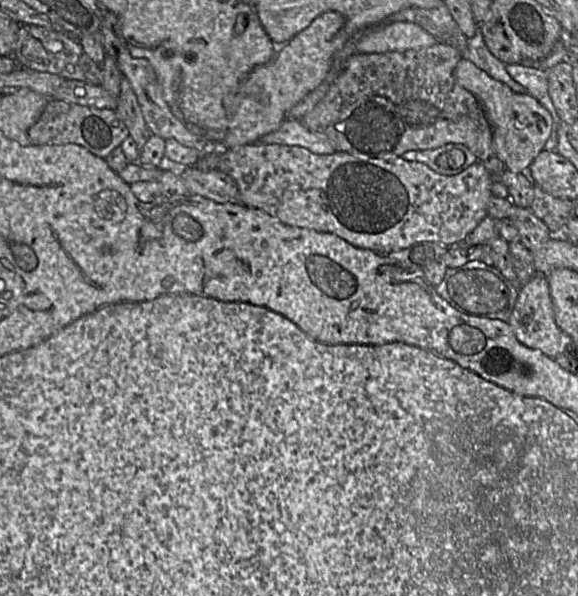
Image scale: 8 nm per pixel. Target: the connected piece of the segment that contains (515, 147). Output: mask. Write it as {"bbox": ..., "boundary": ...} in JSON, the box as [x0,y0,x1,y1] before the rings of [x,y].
{"bbox":[456,59,553,172],"boundary":[[[461,59],[458,63],[456,78],[459,85],[480,103],[492,129],[495,155],[504,164],[506,171],[526,172],[533,160],[544,151],[552,133],[553,120],[548,110],[535,98],[517,94],[493,80],[467,59]]]}

